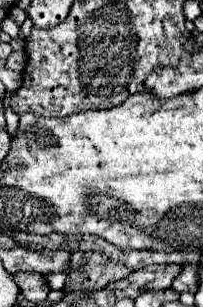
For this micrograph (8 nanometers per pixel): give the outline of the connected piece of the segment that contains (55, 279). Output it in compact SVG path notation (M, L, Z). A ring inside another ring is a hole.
M67 269L65 272L47 273L49 285L52 290L62 290L66 283Z

